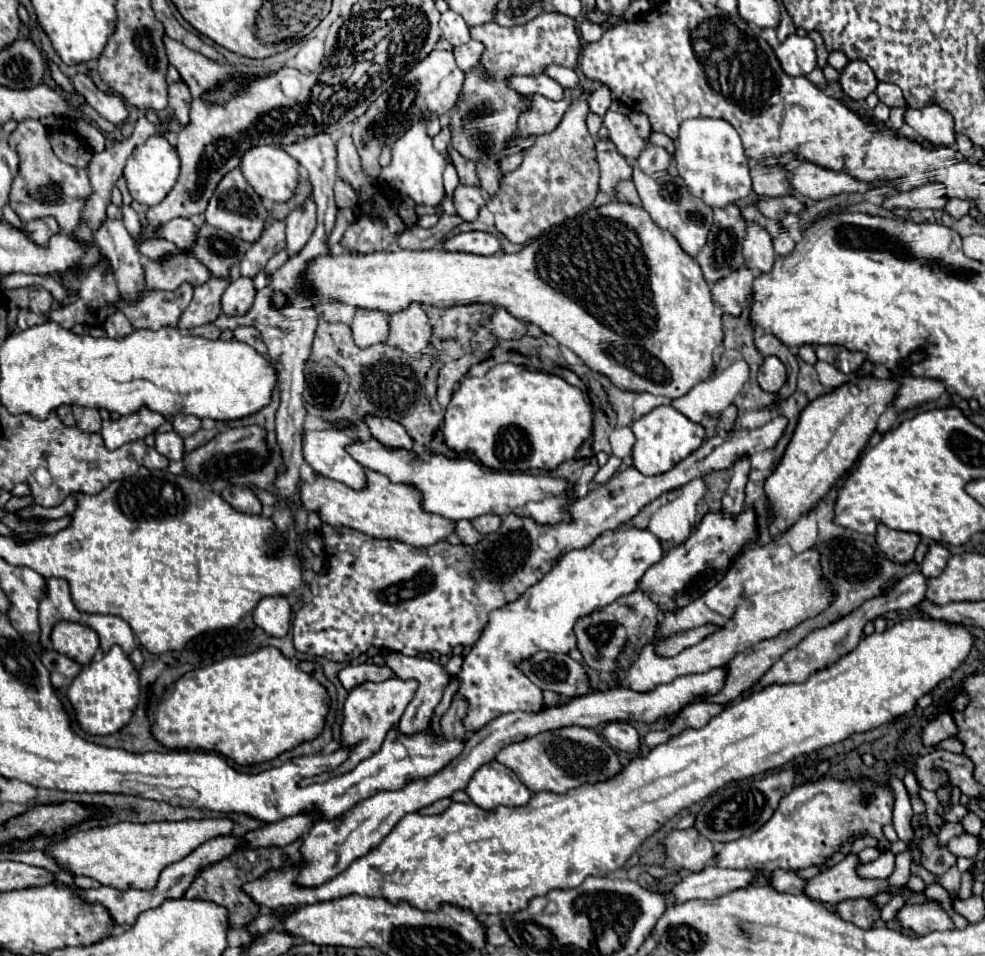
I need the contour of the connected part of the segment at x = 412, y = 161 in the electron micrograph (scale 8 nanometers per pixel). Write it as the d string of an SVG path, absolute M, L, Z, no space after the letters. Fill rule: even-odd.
M425 121L413 123L409 131L399 137L393 145L393 161L391 167L385 167L379 175L379 183L387 185L391 189L397 189L401 195L413 199L417 205L429 205L429 207L441 207L445 199L443 189L443 171L445 171L445 159L441 153L435 151L433 139L425 131Z

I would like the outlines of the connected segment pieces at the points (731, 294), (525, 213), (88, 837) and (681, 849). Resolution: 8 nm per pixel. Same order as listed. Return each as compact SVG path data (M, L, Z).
M747 267L737 269L733 275L729 275L729 279L719 279L711 285L713 301L725 315L739 317L743 313L745 301L749 301L753 295L753 281L755 275Z
M583 91L581 97L569 105L557 129L541 135L525 153L523 163L505 175L499 193L487 199L487 207L495 215L495 227L509 241L527 243L537 239L549 227L577 217L595 201L599 191L599 165L595 141L585 125L589 95L591 91Z
M203 819L203 821L155 821L155 823L113 823L107 827L93 827L87 831L75 831L63 841L47 845L43 851L51 855L59 867L71 875L85 875L101 885L115 889L153 889L157 885L159 873L189 853L193 853L201 843L229 835L233 823L229 819Z
M671 829L663 841L663 853L665 857L673 857L677 867L683 867L687 871L703 871L715 857L713 843L705 839L697 829Z

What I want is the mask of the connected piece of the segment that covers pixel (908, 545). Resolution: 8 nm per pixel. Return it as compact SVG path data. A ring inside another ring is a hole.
M885 525L877 527L877 545L879 549L893 561L893 563L909 563L913 561L913 553L915 547L919 545L919 535L917 533L903 533L903 531L895 531L889 529Z

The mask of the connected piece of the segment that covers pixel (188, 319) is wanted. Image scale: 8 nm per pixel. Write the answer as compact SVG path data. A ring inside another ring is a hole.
M213 277L209 283L195 289L189 307L183 311L179 319L179 329L193 329L215 321L221 315L221 295L227 287L229 279Z

